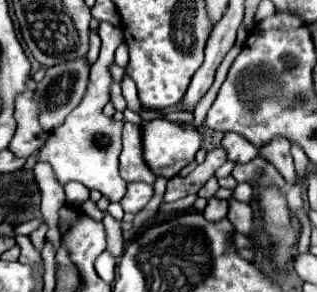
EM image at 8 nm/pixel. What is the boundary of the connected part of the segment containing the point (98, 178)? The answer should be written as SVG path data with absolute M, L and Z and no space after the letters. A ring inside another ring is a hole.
M111 23L99 25L99 37L101 37L101 53L97 63L89 71L89 89L85 97L81 99L81 105L69 113L63 125L53 129L41 149L39 161L51 163L55 177L61 185L69 181L79 181L87 189L97 189L103 195L109 197L109 201L121 201L121 197L127 191L127 183L119 177L119 153L121 153L121 129L123 121L115 121L111 117L103 115L103 107L109 101L109 65L113 63L115 49L123 43L123 33L119 27L113 27Z

